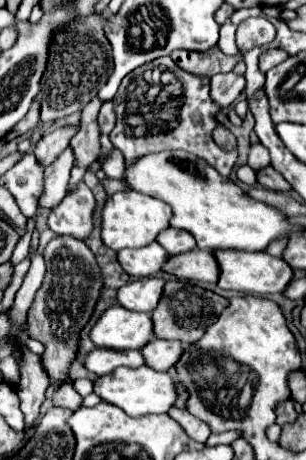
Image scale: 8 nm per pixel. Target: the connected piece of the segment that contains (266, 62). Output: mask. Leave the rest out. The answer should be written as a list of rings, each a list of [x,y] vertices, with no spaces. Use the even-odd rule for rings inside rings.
[[[268,49],[260,55],[260,71],[266,73],[268,69],[276,67],[278,63],[282,63],[288,57],[288,53],[284,49]]]

